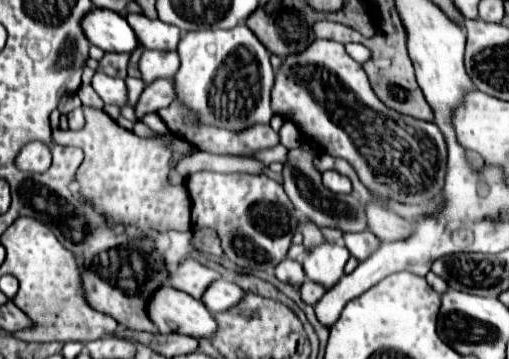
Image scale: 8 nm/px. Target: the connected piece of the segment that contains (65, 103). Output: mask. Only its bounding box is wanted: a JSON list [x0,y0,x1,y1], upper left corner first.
[58,94,82,114]

